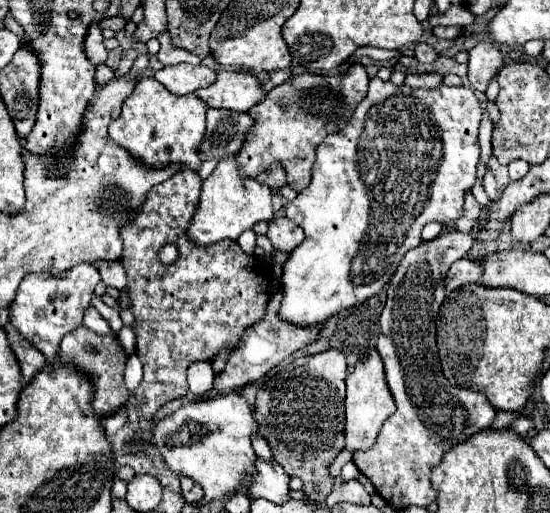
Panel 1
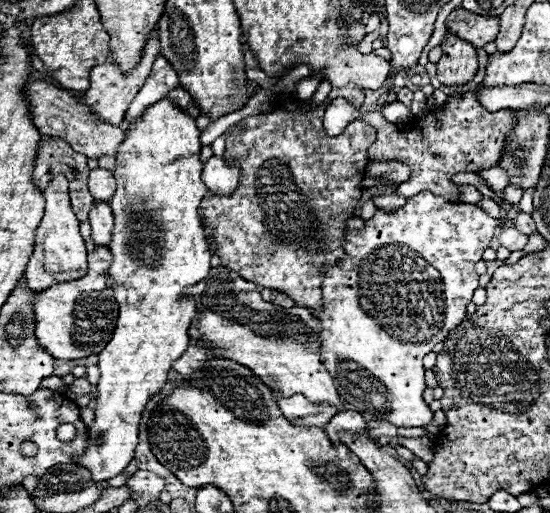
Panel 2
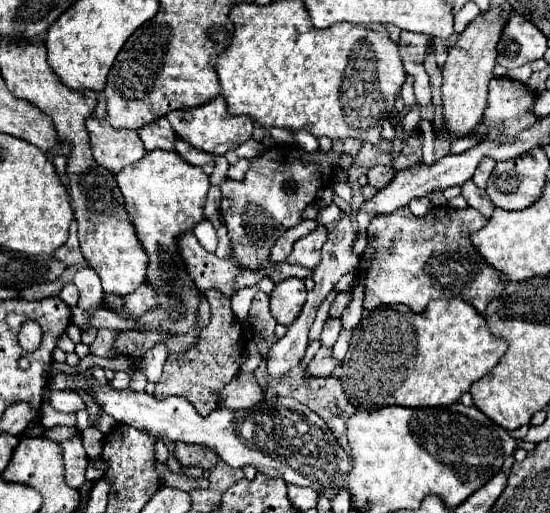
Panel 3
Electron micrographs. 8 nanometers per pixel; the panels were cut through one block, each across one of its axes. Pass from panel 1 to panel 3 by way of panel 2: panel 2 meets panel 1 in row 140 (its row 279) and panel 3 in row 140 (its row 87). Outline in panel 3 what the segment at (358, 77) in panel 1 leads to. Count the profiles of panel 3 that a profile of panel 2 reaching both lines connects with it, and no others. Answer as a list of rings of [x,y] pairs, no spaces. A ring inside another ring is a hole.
[[[344,140],[342,144],[338,144],[338,142],[334,142],[334,152],[332,154],[342,154],[342,152],[346,152],[346,154],[356,154],[358,150],[362,148],[362,142],[356,142],[356,140]]]

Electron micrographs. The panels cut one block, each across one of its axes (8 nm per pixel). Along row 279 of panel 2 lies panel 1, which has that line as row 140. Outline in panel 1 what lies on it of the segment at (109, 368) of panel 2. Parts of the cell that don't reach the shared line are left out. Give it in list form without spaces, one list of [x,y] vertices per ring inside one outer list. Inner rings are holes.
[[[142,78],[134,92],[124,100],[122,114],[108,126],[108,136],[126,148],[144,166],[164,168],[180,164],[198,172],[202,164],[202,142],[206,132],[206,102],[194,94],[178,96],[166,90],[154,78]]]

